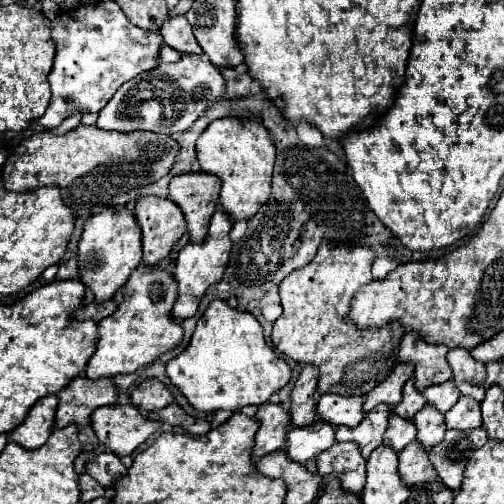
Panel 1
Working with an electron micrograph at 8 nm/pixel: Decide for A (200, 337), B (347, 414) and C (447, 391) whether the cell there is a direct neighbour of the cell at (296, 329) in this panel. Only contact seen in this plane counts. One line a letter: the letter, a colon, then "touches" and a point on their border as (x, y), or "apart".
A: touches (278, 354)
B: touches (340, 394)
C: apart

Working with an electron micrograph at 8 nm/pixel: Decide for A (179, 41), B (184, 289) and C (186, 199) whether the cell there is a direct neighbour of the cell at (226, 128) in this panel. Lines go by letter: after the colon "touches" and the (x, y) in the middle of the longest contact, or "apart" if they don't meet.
A: apart
B: touches (226, 214)
C: touches (220, 185)

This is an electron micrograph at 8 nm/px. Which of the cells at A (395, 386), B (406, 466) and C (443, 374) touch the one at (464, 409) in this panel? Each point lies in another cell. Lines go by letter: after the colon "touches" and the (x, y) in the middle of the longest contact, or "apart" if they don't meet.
A: apart
B: apart
C: apart

